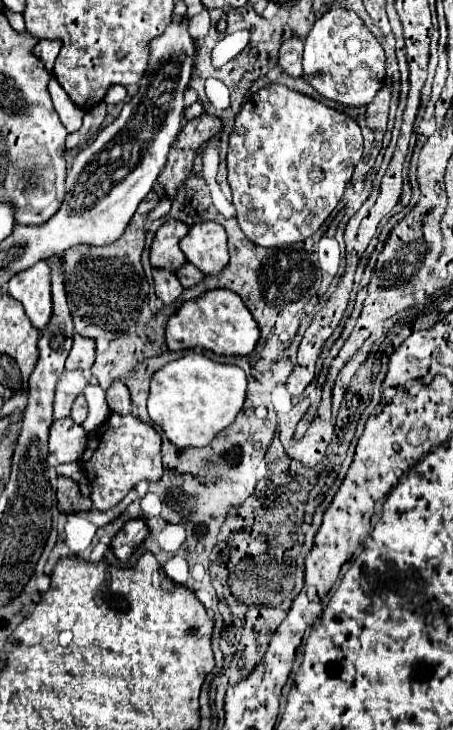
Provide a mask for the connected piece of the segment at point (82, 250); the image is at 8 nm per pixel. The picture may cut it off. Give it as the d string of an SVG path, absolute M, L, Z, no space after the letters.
M150 192L136 214L132 216L128 230L110 246L72 246L64 252L66 290L70 310L74 316L74 328L88 338L112 338L118 332L128 332L140 318L142 304L148 296L148 282L142 270L140 254L144 250L146 214L160 202L158 194Z

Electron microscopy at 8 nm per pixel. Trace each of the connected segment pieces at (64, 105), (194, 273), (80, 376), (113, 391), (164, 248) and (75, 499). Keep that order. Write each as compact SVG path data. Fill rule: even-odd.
M56 78L50 80L50 96L54 102L54 108L62 120L62 124L66 126L68 132L76 132L82 126L82 116L84 112L70 100L70 96L64 92L64 88L56 82Z
M186 262L184 268L180 268L176 276L180 278L180 284L182 284L184 288L190 288L190 286L194 286L196 282L200 282L200 278L204 278L204 274L202 274L196 266L192 266L190 262Z
M64 370L58 386L56 386L56 396L54 396L54 418L64 418L70 414L70 406L86 386L86 376L82 370Z
M114 380L106 390L106 402L116 414L130 414L130 394L122 380Z
M168 220L164 222L150 246L150 262L152 266L164 266L166 270L176 272L184 262L186 256L180 250L180 240L188 234L188 226L180 220Z
M58 476L58 508L66 512L78 512L78 510L90 510L92 502L90 498L82 496L78 482L74 482L68 476Z

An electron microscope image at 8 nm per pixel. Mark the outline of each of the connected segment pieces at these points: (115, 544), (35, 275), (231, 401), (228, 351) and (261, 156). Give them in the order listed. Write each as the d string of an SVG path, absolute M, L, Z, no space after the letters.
M134 518L134 520L126 520L122 530L112 538L110 546L116 554L116 558L120 562L126 562L130 558L130 554L134 552L134 548L148 536L148 528L144 524L144 520Z
M46 260L36 262L28 270L14 274L10 278L8 294L22 302L30 322L42 330L48 324L52 314L52 296L50 296L50 266Z
M188 352L186 356L168 362L164 368L156 370L150 380L150 396L148 396L148 414L154 424L162 428L162 432L168 436L172 444L178 448L188 448L188 446L206 446L212 442L212 438L228 428L236 414L242 410L246 398L246 374L240 366L236 364L222 364L216 360L210 360L204 354Z
M218 288L208 290L194 300L186 300L166 324L166 344L170 350L186 350L186 348L206 348L216 354L232 356L232 354L250 354L260 338L260 330L240 300L240 296L232 290Z
M282 84L260 88L242 104L228 138L228 182L232 186L238 226L248 240L260 246L284 246L306 240L340 202L360 158L362 130L356 118Z

